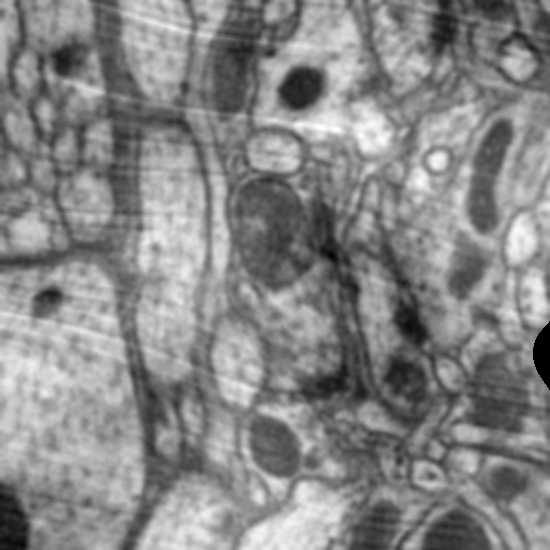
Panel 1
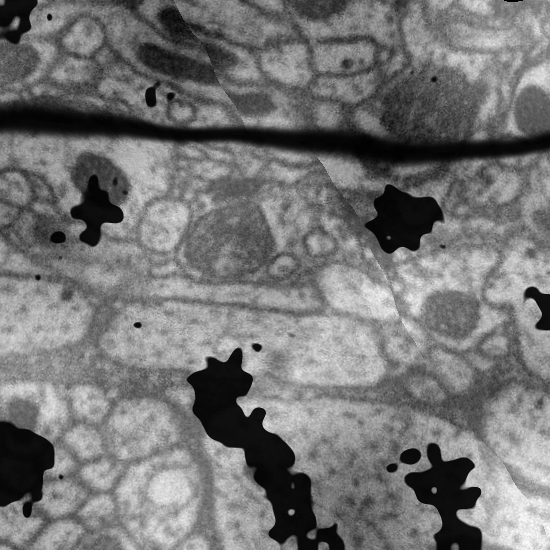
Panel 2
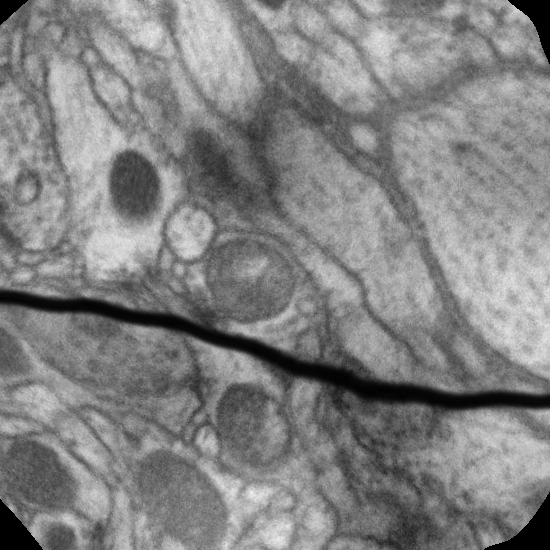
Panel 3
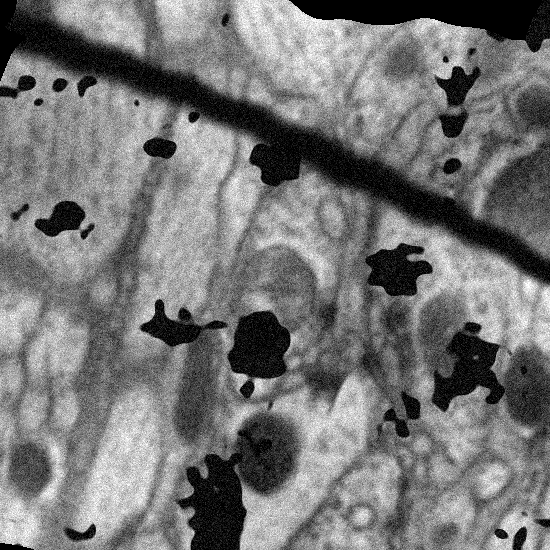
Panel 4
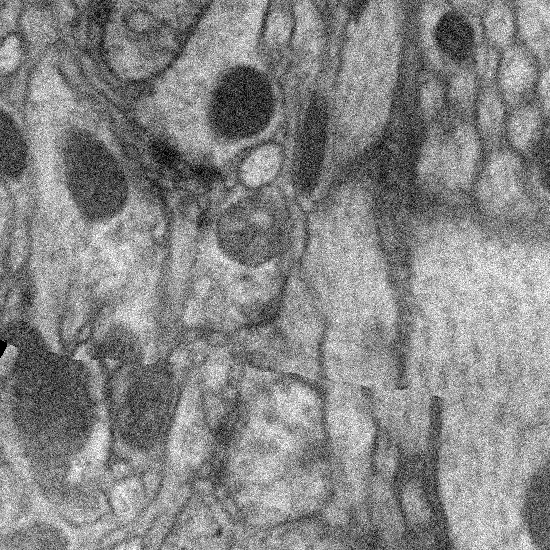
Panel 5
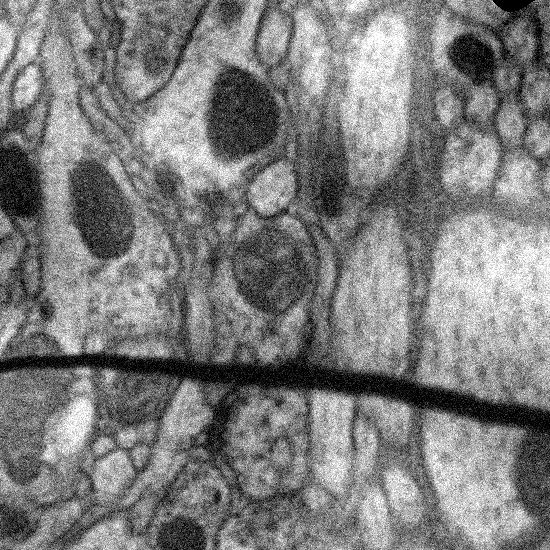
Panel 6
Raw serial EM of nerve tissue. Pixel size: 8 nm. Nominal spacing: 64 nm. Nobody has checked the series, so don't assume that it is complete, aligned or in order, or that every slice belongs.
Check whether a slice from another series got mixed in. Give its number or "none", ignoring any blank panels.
none

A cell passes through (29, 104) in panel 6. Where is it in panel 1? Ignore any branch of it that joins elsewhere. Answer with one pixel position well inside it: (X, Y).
(515, 59)

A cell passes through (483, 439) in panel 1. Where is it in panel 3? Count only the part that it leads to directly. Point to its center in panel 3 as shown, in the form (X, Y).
(258, 493)

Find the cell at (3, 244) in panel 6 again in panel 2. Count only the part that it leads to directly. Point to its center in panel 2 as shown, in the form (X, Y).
(331, 59)

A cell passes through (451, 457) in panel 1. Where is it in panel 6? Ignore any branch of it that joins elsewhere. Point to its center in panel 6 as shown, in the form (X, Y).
(114, 474)

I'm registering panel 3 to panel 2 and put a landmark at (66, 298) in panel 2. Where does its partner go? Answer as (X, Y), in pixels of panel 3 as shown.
(220, 86)

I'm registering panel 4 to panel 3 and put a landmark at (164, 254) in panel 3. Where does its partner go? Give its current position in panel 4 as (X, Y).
(290, 384)

